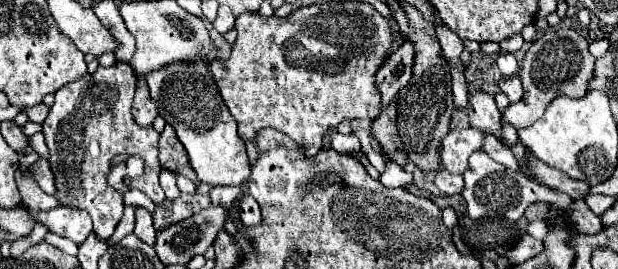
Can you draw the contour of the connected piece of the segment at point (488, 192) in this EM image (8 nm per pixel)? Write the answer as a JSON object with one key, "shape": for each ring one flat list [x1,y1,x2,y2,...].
{"shape":[[477,150,469,158,469,170,463,174,465,188,463,198,467,202,467,214,471,218,507,218,507,220,519,220,525,212,525,208,533,202,553,202,557,206,563,206,565,196,559,192,553,192,545,188,543,184,537,184,535,180,527,178,519,170,511,170,495,160,491,160,483,150]]}

